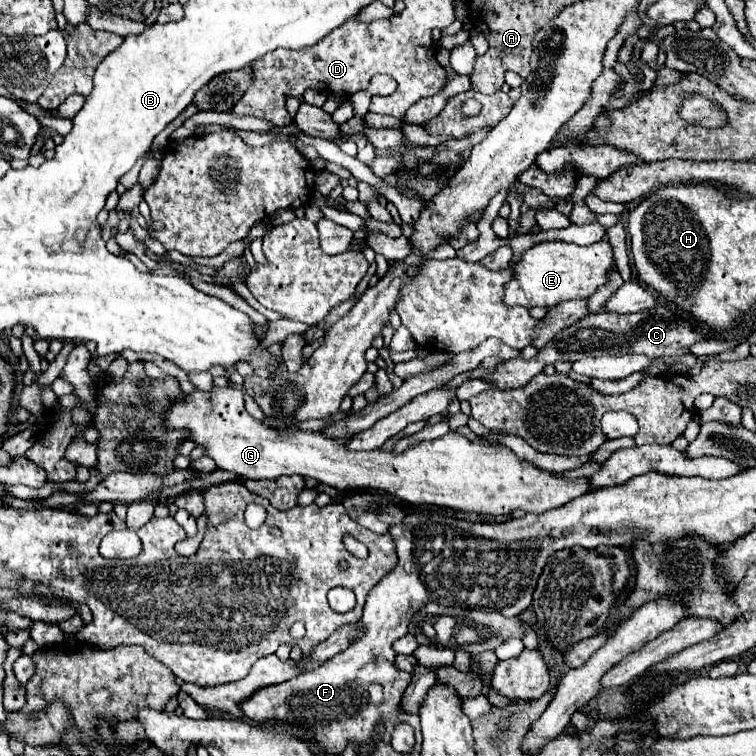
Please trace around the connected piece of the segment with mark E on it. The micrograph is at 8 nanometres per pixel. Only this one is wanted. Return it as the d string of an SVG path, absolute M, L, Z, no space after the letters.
M601 240L589 246L569 242L541 242L525 250L523 256L511 266L513 278L503 288L503 304L511 306L555 306L565 300L587 298L607 282L607 270L613 266L611 244Z

